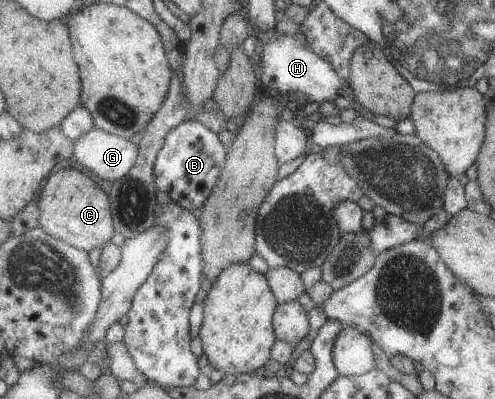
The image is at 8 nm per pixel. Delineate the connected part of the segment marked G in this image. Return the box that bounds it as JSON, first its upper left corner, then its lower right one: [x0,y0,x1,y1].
[73,129,140,183]

